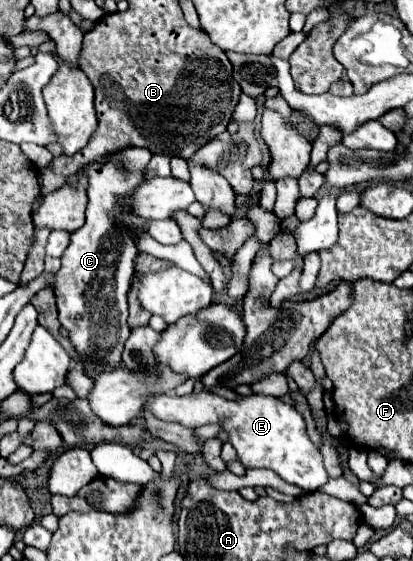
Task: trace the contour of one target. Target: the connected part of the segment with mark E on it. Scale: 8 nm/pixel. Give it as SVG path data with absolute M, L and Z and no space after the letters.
M200 391L184 397L178 395L156 395L150 403L150 411L160 421L180 423L188 429L198 429L208 423L218 423L226 433L232 447L238 451L244 467L262 467L274 471L286 483L298 485L304 491L316 491L328 481L328 473L322 463L322 453L308 437L304 417L288 403L278 397L252 393L248 397L224 399L220 395Z

